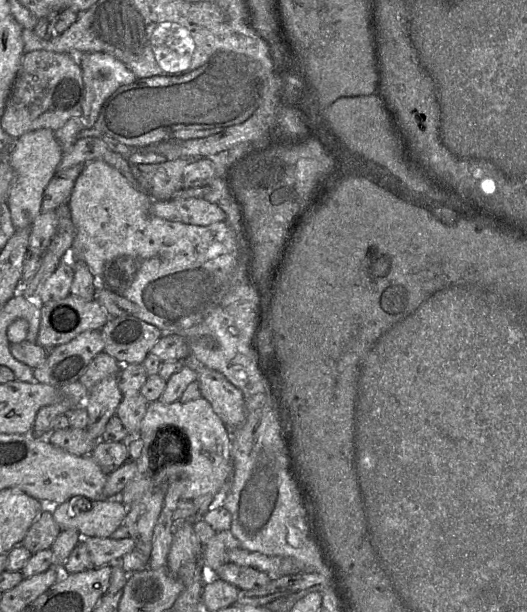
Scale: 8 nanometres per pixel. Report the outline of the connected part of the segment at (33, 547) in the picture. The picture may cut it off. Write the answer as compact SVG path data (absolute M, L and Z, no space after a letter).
M46 507L29 528L21 544L32 554L51 549L61 530L53 517L52 508Z

